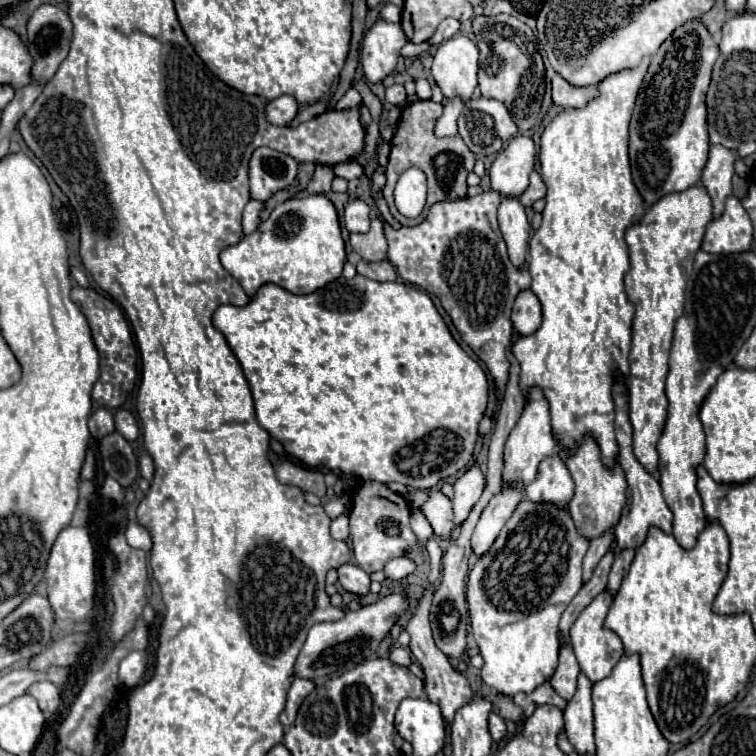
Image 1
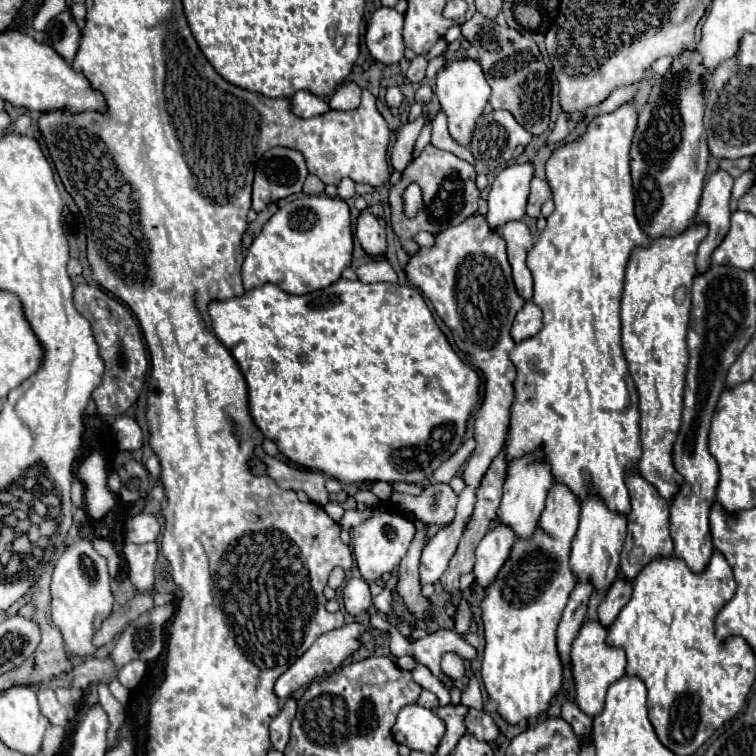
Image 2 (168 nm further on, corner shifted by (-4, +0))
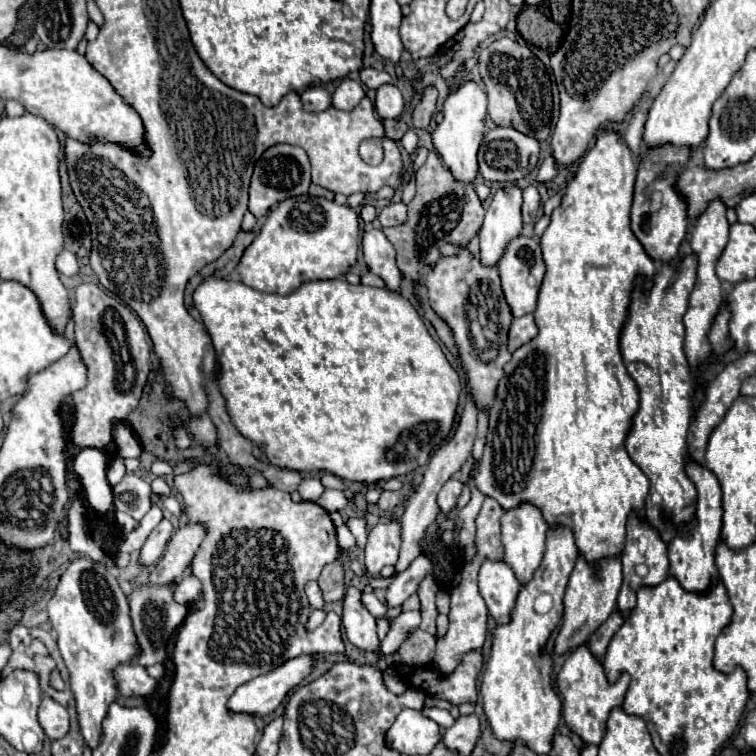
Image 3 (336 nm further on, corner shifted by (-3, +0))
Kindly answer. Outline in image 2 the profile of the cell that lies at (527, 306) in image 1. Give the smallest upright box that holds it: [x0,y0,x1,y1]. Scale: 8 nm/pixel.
[512,301,542,341]

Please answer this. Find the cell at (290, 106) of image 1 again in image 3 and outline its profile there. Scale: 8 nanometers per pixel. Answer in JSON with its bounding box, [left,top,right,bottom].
[301,87,331,113]

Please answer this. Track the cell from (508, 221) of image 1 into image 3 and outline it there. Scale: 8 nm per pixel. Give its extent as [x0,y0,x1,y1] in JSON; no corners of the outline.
[497,235,545,319]

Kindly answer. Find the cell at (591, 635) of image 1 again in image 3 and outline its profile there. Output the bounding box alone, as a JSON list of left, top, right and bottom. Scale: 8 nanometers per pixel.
[555,645,629,745]

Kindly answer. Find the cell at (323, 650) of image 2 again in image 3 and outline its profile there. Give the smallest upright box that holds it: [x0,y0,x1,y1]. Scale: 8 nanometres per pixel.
[227,655,313,717]

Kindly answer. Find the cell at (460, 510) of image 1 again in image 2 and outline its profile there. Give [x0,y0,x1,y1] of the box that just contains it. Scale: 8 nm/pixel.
[404,213,526,585]

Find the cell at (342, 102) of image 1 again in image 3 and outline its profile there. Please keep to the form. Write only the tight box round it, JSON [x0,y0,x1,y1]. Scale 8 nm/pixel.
[333,79,365,111]

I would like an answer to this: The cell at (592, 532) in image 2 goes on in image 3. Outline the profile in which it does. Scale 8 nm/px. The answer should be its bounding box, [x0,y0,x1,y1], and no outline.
[553,557,621,655]

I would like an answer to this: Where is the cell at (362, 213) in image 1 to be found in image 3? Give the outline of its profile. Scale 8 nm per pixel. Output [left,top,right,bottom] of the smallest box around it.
[363,229,401,291]

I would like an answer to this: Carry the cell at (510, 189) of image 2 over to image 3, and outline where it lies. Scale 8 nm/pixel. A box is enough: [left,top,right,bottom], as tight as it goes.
[479,187,523,265]

